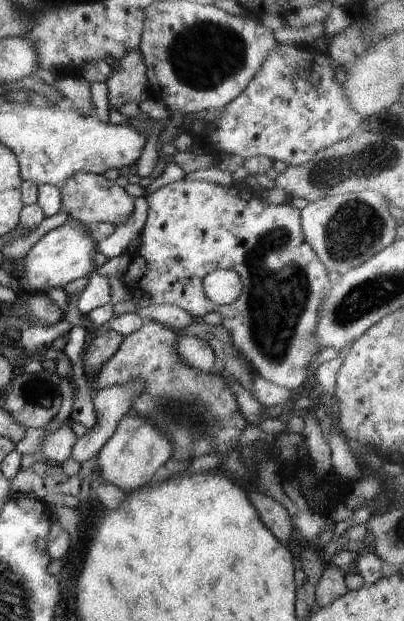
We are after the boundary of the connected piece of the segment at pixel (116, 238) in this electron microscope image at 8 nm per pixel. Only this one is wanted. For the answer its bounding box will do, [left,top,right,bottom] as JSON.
[97,196,149,260]

